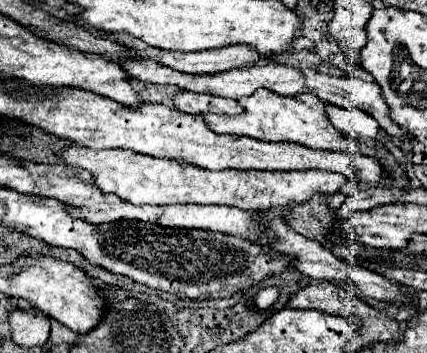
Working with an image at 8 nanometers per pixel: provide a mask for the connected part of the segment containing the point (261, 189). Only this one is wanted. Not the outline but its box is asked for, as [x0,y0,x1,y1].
[60,145,344,209]

